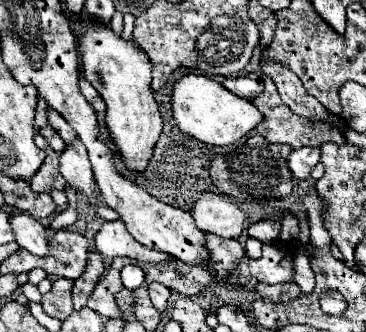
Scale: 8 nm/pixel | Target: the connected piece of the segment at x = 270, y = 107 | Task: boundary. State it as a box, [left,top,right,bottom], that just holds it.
[252,80,346,148]

